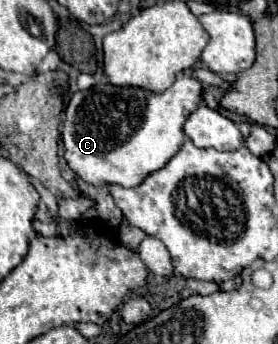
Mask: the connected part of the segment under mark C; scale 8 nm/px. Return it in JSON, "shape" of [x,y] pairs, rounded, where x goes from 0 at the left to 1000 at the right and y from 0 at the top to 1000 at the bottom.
{"shape":[[[680,215],[644,221],[622,250],[608,250],[586,273],[550,273],[507,256],[421,256],[399,244],[349,244],[327,262],[299,262],[263,273],[227,349],[227,453],[248,488],[313,535],[378,541],[378,535],[435,535],[435,541],[500,541],[529,506],[579,494],[651,430],[665,390],[658,355],[723,297],[723,238]]]}

